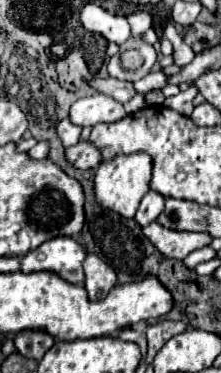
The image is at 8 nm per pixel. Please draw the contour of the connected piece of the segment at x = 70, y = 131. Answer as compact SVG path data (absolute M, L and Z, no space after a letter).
M63 120L63 122L57 124L57 134L61 136L61 140L63 140L65 146L77 144L77 142L79 142L79 136L81 136L81 130L83 130L81 126L71 124L69 120Z

